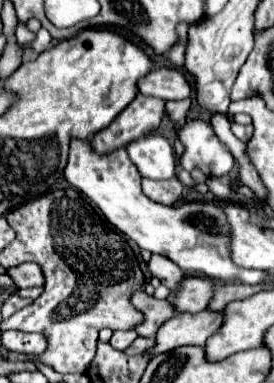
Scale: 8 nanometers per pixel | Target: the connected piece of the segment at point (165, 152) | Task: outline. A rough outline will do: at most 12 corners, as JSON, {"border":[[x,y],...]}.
{"border":[[163,136],[127,144],[143,178],[175,176],[175,152]]}

